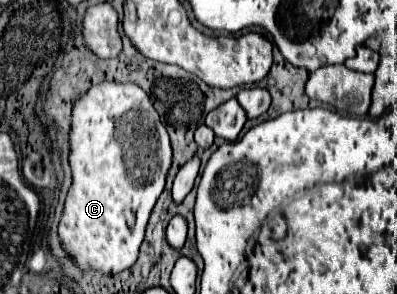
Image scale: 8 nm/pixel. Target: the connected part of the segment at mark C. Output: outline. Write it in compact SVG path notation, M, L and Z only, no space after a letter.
M99 82L75 100L69 130L69 166L73 182L67 190L57 236L63 250L73 256L75 264L83 272L99 270L115 276L135 264L151 210L165 188L171 158L173 152L167 128L161 124L159 114L141 86L133 82Z

